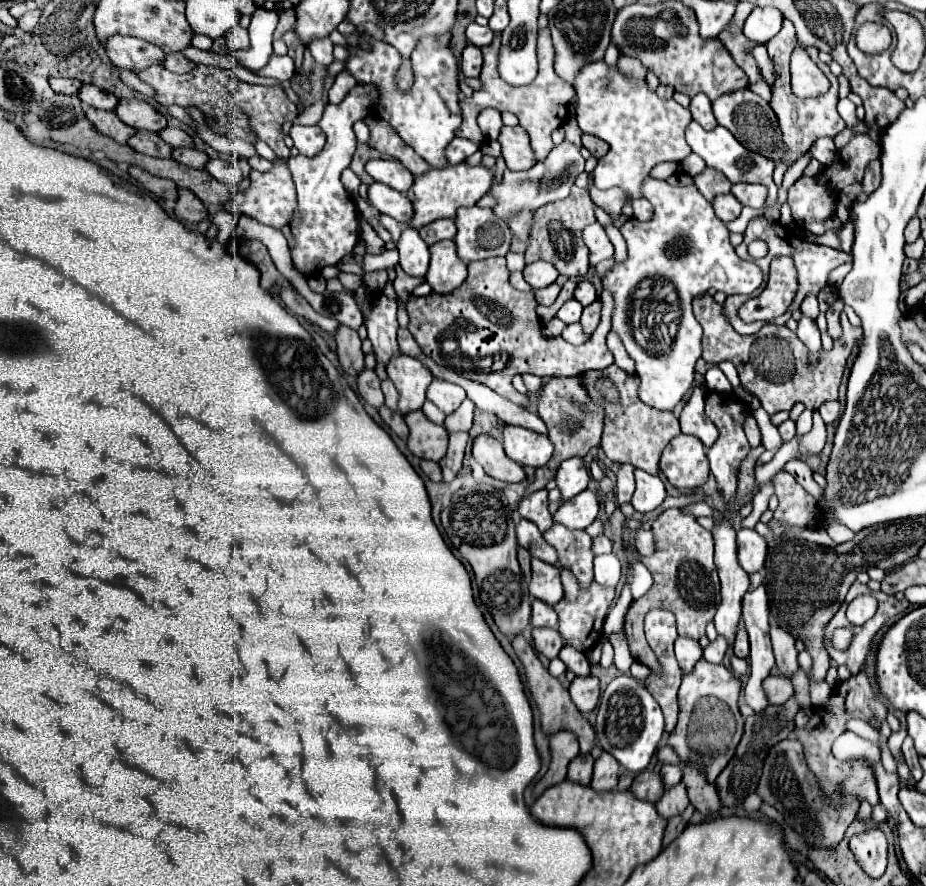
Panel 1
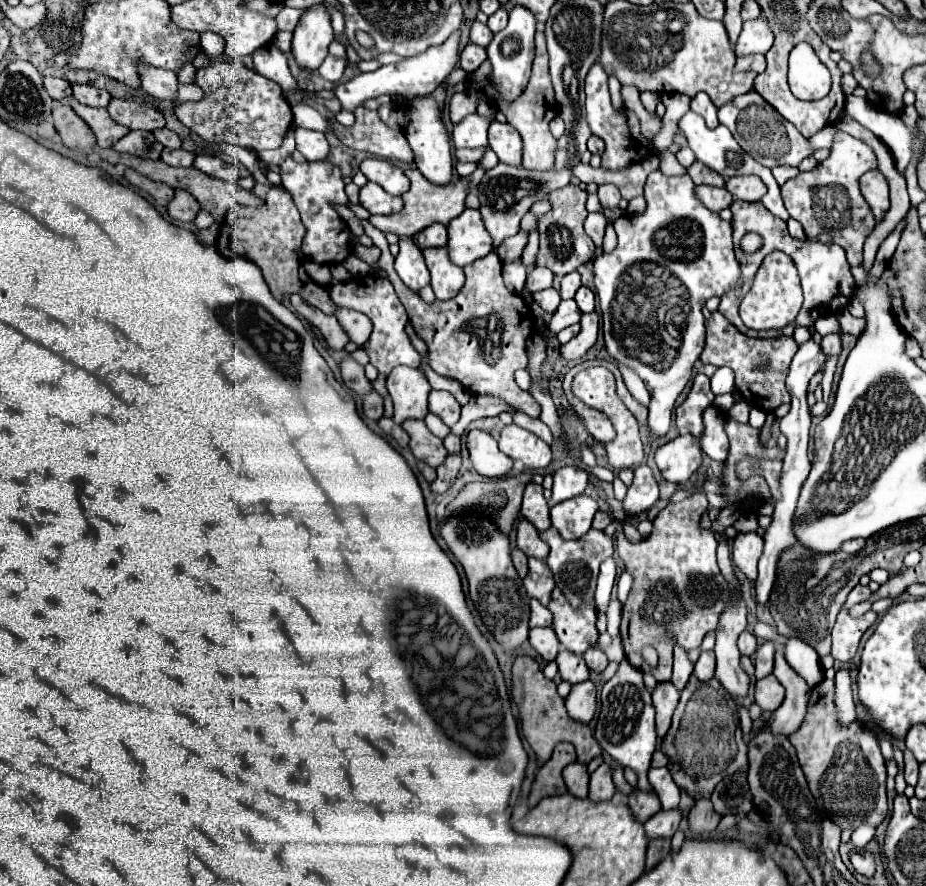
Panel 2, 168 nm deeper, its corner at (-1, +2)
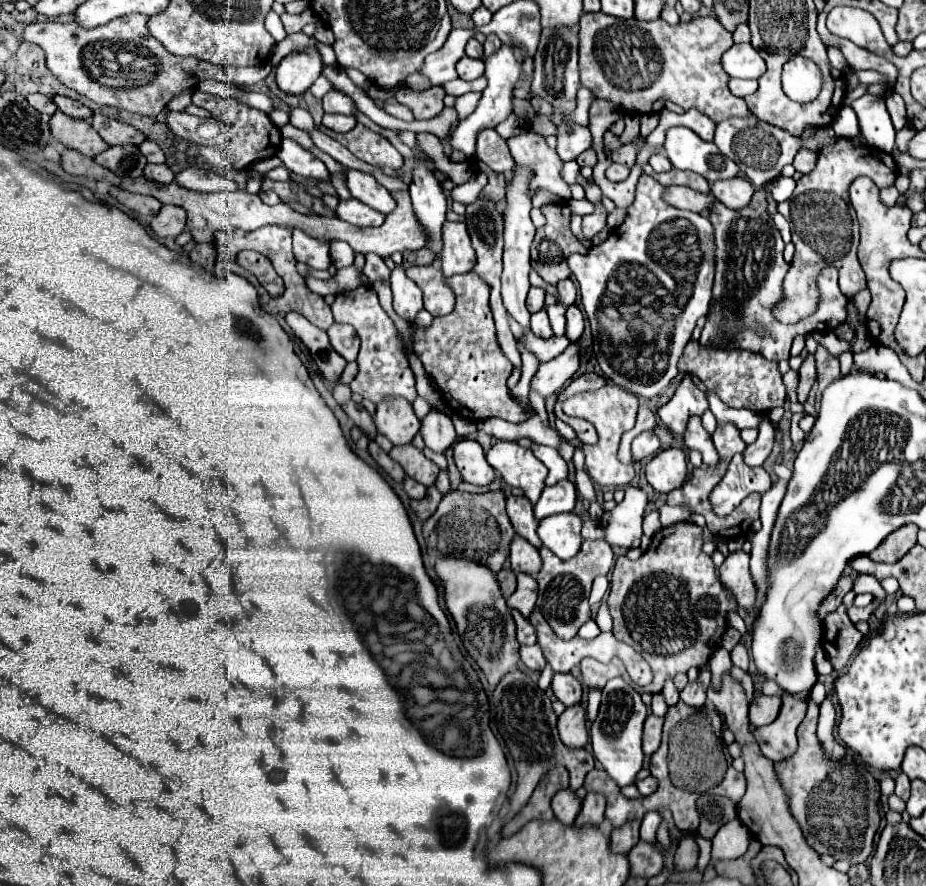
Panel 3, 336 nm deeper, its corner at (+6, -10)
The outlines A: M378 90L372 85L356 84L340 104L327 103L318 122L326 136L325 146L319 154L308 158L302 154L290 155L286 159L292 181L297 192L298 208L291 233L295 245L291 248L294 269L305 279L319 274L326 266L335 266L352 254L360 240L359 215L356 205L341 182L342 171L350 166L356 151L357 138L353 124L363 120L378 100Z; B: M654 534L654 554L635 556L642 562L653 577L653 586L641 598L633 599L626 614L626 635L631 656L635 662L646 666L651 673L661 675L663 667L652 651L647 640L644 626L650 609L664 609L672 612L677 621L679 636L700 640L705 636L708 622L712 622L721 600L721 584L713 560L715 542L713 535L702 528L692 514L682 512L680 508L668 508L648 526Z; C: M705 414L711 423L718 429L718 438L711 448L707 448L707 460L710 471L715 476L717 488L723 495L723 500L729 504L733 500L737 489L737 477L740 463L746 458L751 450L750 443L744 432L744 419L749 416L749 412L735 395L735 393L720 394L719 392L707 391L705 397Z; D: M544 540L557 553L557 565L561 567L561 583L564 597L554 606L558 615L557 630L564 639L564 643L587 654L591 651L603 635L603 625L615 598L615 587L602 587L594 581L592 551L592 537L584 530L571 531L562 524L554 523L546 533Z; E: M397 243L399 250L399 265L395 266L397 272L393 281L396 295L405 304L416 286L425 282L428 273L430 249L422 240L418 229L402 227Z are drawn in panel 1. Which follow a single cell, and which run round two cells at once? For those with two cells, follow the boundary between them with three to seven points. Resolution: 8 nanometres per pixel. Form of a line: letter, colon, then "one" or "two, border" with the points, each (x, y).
A: one
B: one
C: one
D: two, border (561, 569), (565, 568), (580, 587), (587, 587), (593, 581)
E: two, border (399, 264), (399, 267), (406, 274), (424, 279)

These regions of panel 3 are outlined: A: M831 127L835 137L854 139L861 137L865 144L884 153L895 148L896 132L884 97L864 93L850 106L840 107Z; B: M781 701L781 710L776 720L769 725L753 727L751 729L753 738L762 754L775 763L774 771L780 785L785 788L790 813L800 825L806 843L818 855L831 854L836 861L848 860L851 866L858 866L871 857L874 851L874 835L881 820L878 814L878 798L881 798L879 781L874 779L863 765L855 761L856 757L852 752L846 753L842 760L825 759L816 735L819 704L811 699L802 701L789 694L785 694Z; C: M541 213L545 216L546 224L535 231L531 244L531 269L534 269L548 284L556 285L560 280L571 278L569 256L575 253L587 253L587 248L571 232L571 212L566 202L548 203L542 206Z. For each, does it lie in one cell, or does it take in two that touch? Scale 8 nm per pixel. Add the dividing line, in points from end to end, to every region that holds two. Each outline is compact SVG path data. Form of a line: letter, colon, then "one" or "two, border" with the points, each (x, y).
A: two, border (850, 106), (857, 118), (860, 136)
B: two, border (807, 701), (805, 715), (796, 729), (797, 747), (795, 751), (789, 757), (775, 763)
C: one

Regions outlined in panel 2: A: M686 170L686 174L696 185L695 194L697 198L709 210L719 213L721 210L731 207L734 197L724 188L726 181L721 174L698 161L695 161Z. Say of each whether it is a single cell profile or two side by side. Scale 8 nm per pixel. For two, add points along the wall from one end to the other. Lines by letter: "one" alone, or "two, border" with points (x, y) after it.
A: two, border (696, 186), (706, 184), (723, 188)

